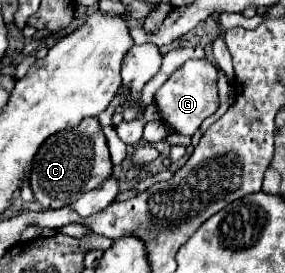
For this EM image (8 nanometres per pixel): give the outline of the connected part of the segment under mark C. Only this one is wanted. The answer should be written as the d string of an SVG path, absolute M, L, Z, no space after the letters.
M87 117L75 129L59 131L59 135L53 135L41 145L31 171L31 189L35 193L35 201L43 209L59 209L75 203L75 199L83 193L99 187L103 179L111 175L111 169L113 165L101 123L97 117Z

